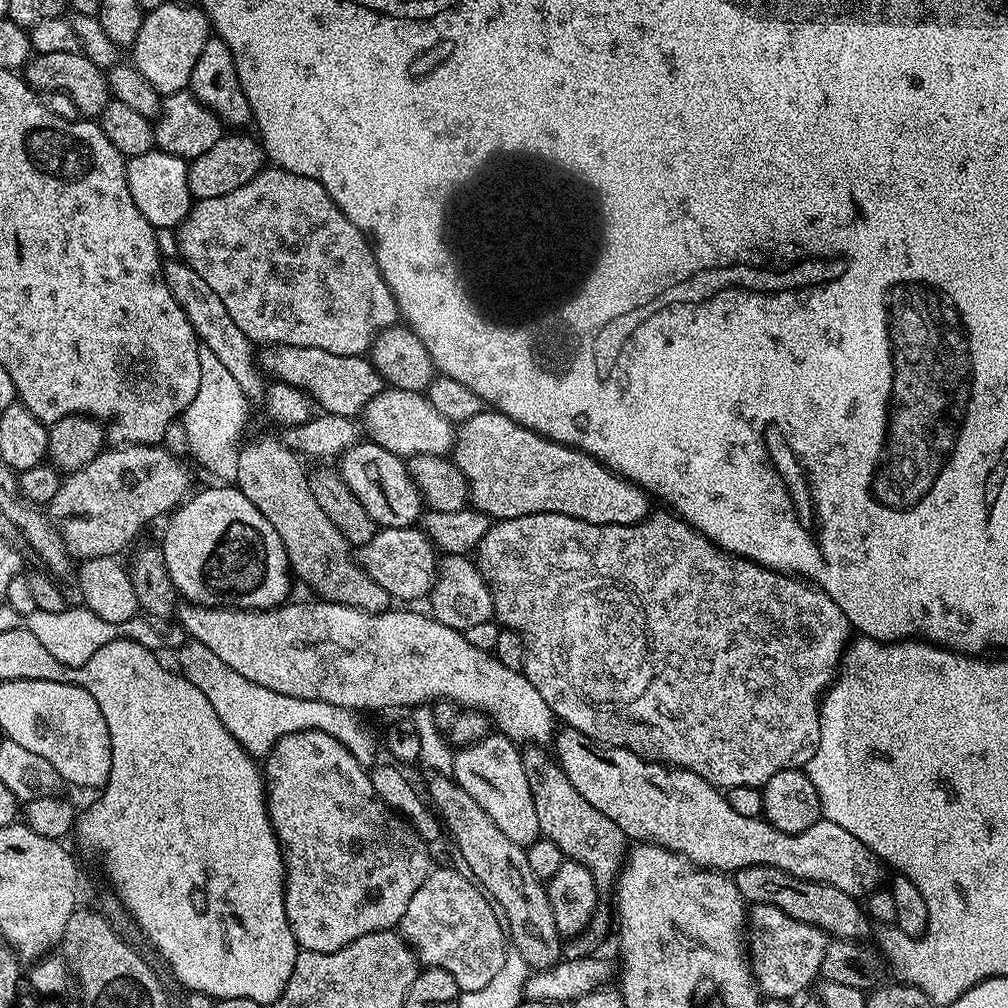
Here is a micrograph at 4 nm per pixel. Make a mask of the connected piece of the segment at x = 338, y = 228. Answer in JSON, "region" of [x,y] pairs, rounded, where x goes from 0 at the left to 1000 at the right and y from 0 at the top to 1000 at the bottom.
{"region":[[[263,165],[244,185],[236,185],[236,188],[228,188],[228,192],[220,192],[220,196],[204,196],[191,201],[189,208],[175,230],[175,239],[179,245],[179,254],[183,261],[188,263],[199,276],[206,281],[208,288],[220,296],[220,304],[224,304],[228,315],[251,342],[265,343],[283,341],[284,343],[312,343],[314,347],[327,347],[327,351],[343,351],[344,353],[361,353],[368,346],[370,337],[376,329],[390,324],[397,313],[397,305],[393,303],[387,284],[383,284],[383,276],[379,276],[379,268],[373,259],[373,251],[366,235],[361,233],[339,208],[323,192],[319,181],[312,181],[312,177],[304,177],[300,173],[286,171],[282,167]]]}

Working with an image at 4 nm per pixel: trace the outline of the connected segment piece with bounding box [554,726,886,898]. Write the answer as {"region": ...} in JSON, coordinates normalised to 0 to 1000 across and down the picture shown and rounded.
{"region":[[[563,720],[551,727],[551,742],[551,753],[562,772],[565,772],[565,780],[569,780],[569,784],[573,784],[573,788],[577,788],[577,792],[589,800],[589,804],[601,808],[601,812],[605,812],[605,815],[609,815],[609,819],[616,821],[619,828],[628,834],[655,837],[681,850],[690,860],[705,861],[707,865],[728,867],[740,859],[768,859],[788,871],[827,879],[827,883],[835,883],[835,887],[850,891],[860,891],[876,878],[873,876],[877,873],[879,861],[873,850],[851,835],[843,823],[835,823],[831,815],[814,812],[808,815],[808,819],[804,819],[804,823],[780,827],[754,810],[739,812],[737,808],[732,808],[715,783],[680,762],[668,762],[666,758],[656,758],[654,754],[638,754],[625,744],[594,738],[581,732],[581,728]]]}

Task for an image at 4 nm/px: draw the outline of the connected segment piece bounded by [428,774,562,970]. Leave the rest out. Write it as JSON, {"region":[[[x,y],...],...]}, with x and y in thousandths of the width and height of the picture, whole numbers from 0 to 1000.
{"region":[[[447,769],[430,770],[433,771],[425,778],[425,786],[429,789],[428,797],[443,826],[445,823],[448,827],[452,841],[460,852],[459,860],[498,906],[507,939],[518,946],[525,961],[548,959],[557,951],[558,930],[550,915],[550,903],[546,903],[541,874],[530,867],[520,842],[506,835],[506,831],[502,831],[502,827],[498,827],[498,823],[490,819],[486,808],[482,808],[482,804],[478,804],[478,800],[474,800],[474,796],[470,796],[470,792],[466,792],[466,788],[462,788],[462,784],[458,784],[458,780],[454,780]]]}

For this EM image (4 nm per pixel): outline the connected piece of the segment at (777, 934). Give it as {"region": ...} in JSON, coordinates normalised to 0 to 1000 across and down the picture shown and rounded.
{"region":[[[747,896],[740,905],[740,917],[744,922],[744,937],[750,939],[748,944],[748,967],[750,978],[759,989],[768,992],[785,993],[786,988],[798,984],[813,968],[815,950],[819,947],[822,928],[807,917],[784,911],[772,899]]]}

